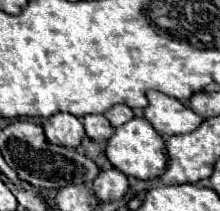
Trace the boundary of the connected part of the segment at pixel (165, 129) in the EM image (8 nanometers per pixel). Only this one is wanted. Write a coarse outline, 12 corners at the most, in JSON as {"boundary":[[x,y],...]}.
{"boundary":[[147,91],[143,117],[159,135],[195,131],[203,117]]}

